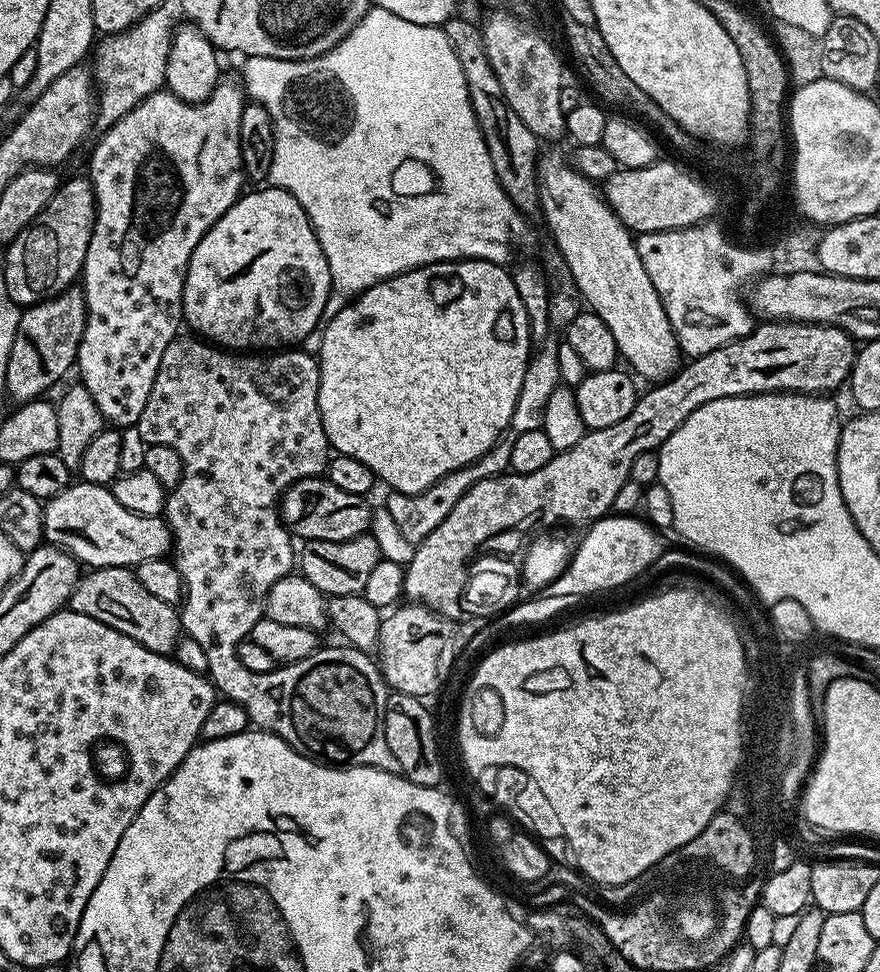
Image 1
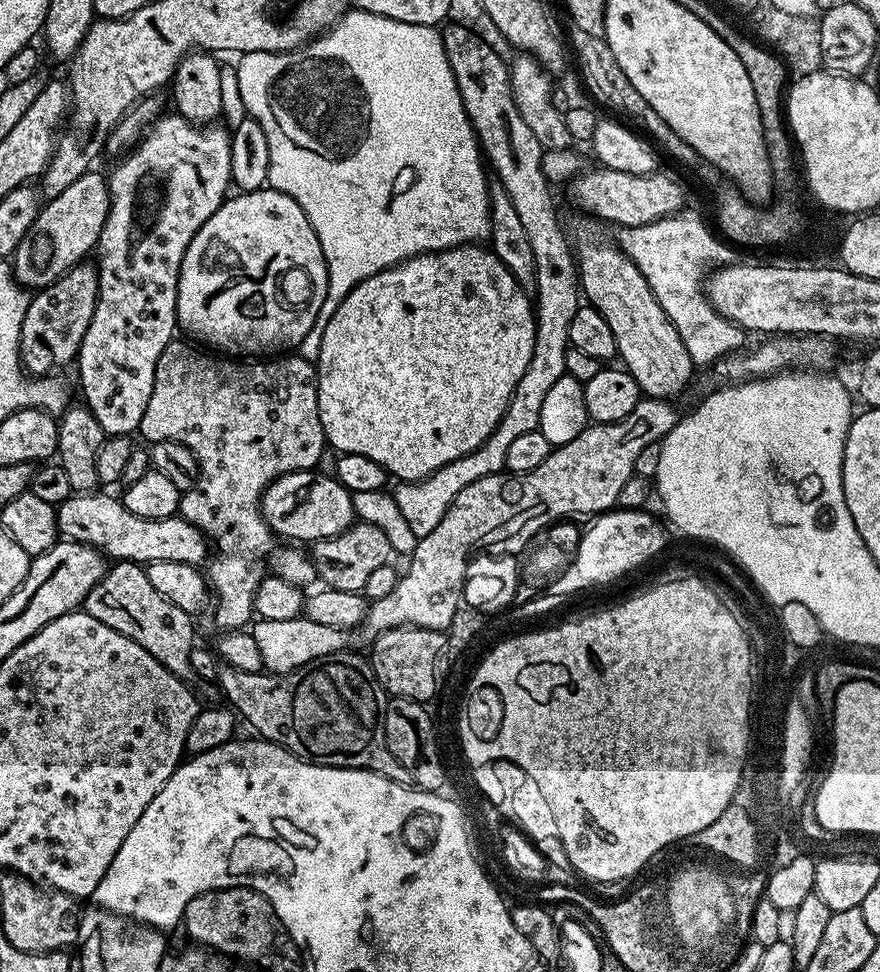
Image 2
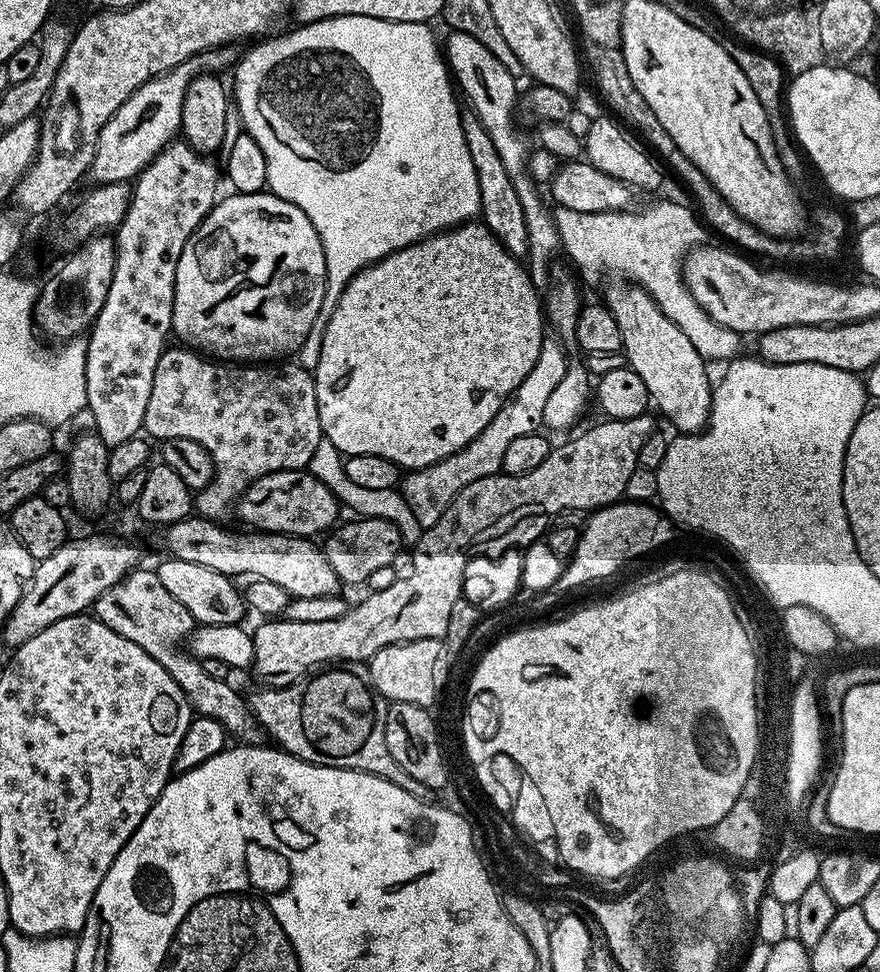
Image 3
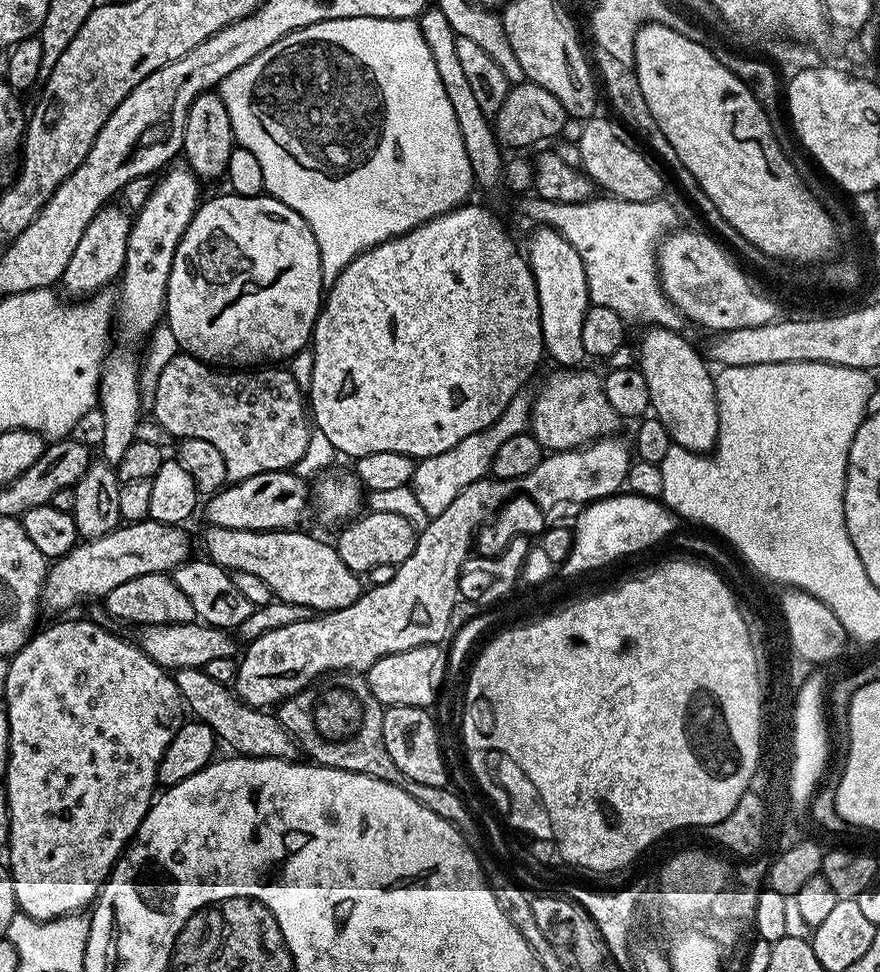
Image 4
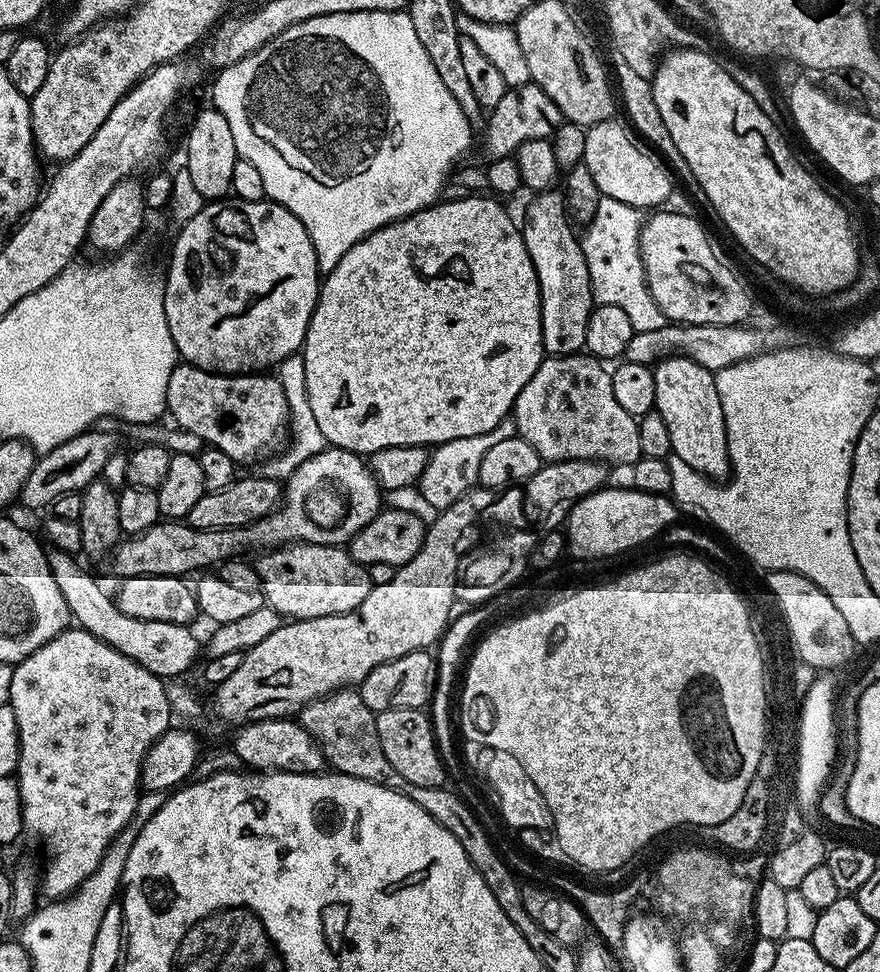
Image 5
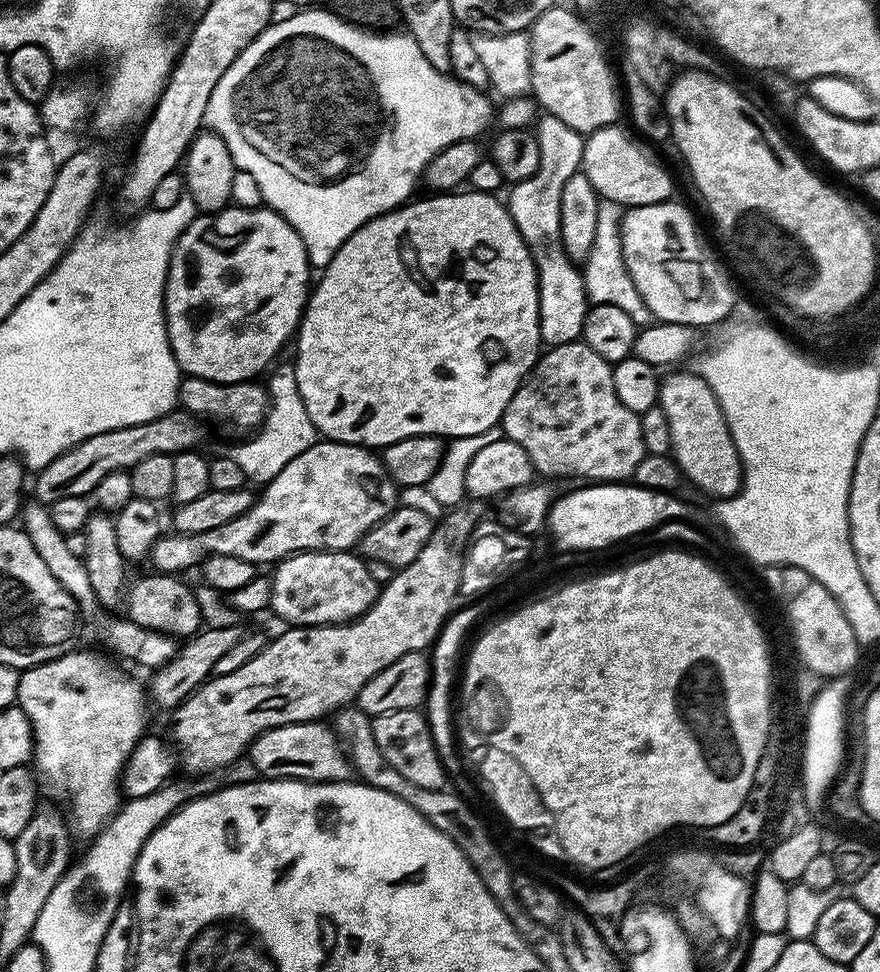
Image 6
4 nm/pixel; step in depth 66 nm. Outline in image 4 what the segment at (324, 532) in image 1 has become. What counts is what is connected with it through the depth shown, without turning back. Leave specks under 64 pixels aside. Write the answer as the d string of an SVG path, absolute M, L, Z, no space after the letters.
M292 470L283 472L263 472L254 474L245 480L229 483L227 486L207 497L204 508L204 516L211 526L222 526L226 530L254 530L255 532L278 532L281 530L292 530L304 520L304 515L310 512L310 488L300 476Z

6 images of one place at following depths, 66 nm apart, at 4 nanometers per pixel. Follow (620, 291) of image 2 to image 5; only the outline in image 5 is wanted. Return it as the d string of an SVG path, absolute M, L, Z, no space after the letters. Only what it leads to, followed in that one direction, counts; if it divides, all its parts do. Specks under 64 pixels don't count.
M672 356L655 365L654 394L654 410L662 414L662 422L666 422L670 433L672 456L686 462L686 466L713 482L727 481L732 471L732 463L728 457L722 398L718 398L714 373L698 366L698 362L690 358Z

